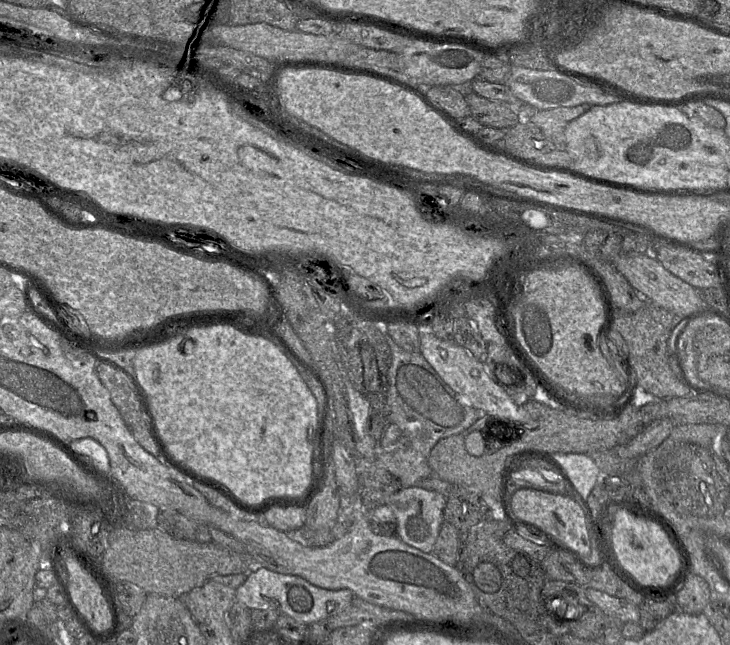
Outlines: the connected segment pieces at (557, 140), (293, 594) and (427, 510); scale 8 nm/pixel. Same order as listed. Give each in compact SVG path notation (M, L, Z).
M580 104L574 107L558 107L553 109L547 109L547 110L538 110L535 111L532 115L530 115L530 119L523 119L523 120L529 120L532 123L534 123L537 127L539 127L545 136L554 144L554 149L557 150L565 150L565 128L572 120L576 119L586 111L590 109L592 106L602 106L602 105L589 105L589 104Z
M264 567L247 573L245 582L236 589L235 593L235 601L251 610L276 609L280 614L286 614L306 625L327 620L342 612L350 605L353 597L353 593L348 589L323 589L312 585L302 577L280 574Z
M413 486L402 488L389 498L388 505L395 515L397 537L405 544L424 553L432 553L434 543L444 522L446 497L442 494Z

